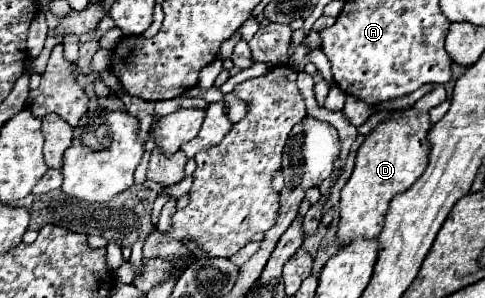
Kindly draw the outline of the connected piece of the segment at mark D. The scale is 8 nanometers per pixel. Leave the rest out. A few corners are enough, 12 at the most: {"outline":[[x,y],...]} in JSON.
{"outline":[[427,112],[381,122],[341,190],[335,242],[377,238],[427,164]]}

